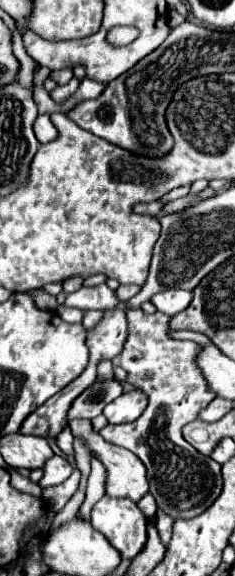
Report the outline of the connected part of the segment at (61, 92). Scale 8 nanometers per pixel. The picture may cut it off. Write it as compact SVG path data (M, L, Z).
M75 77L64 86L59 86L53 90L50 94L54 101L57 103L62 103L68 98L70 98L78 89L80 81L75 79Z

